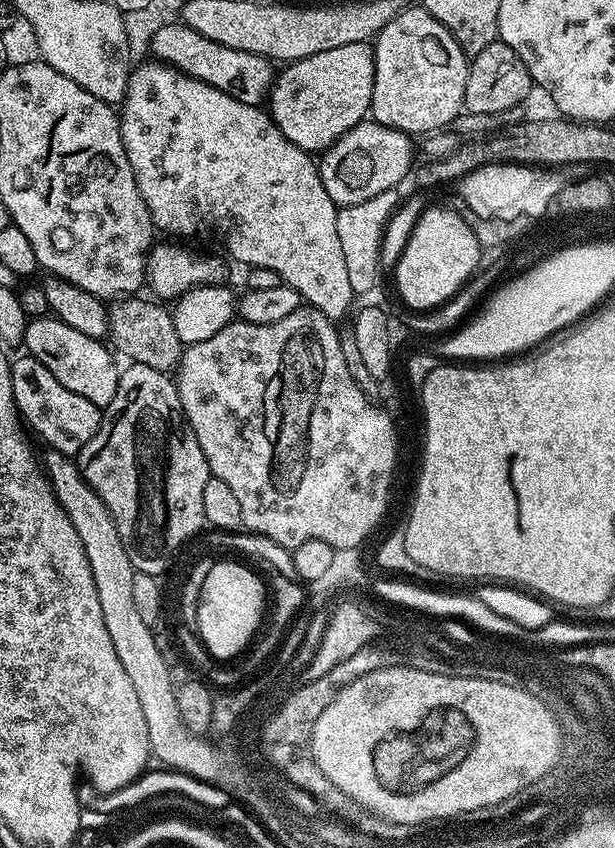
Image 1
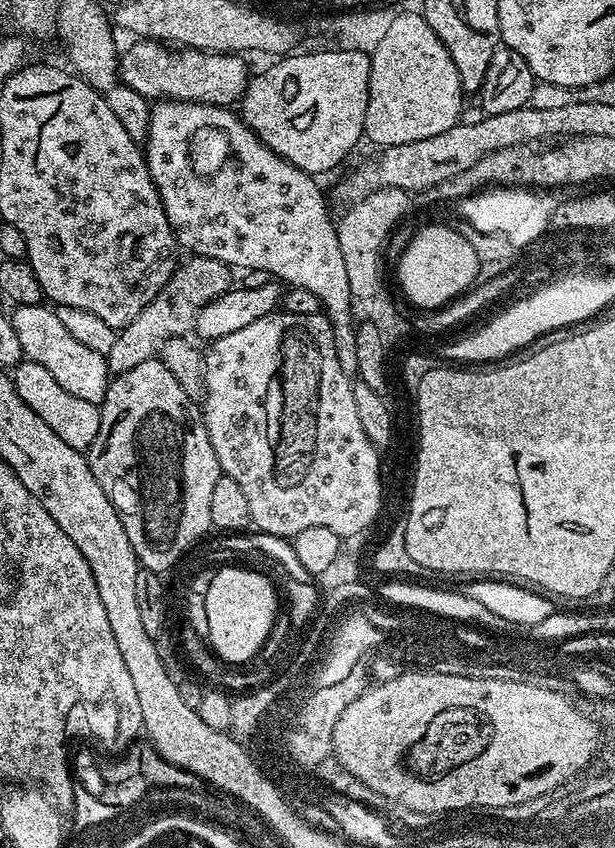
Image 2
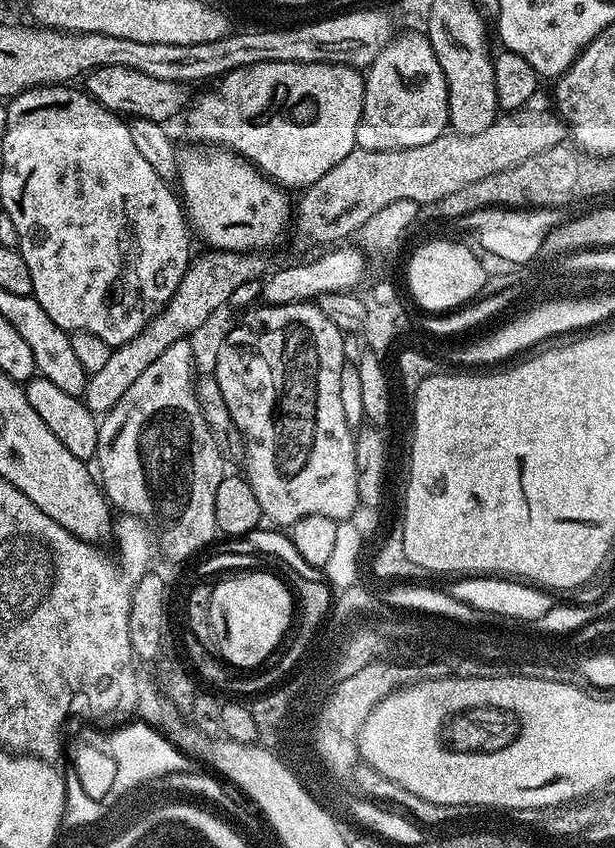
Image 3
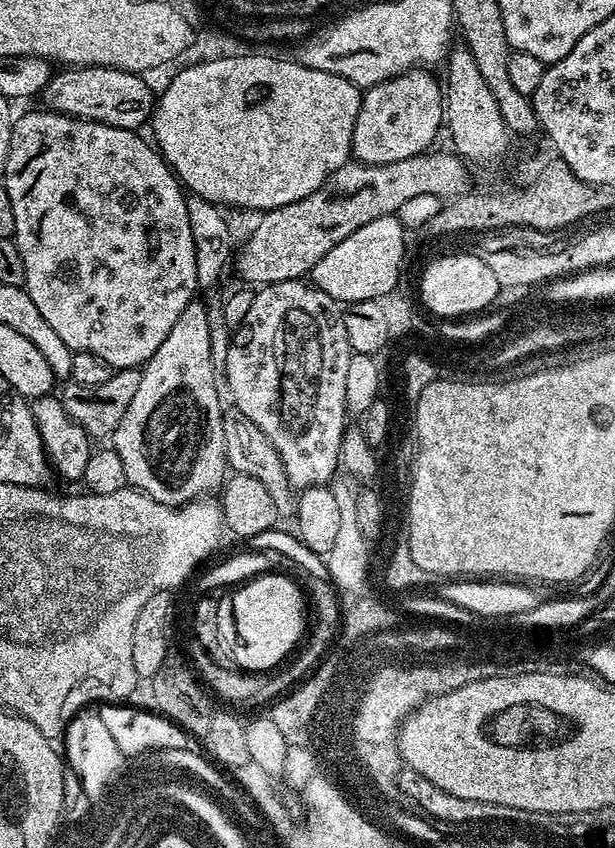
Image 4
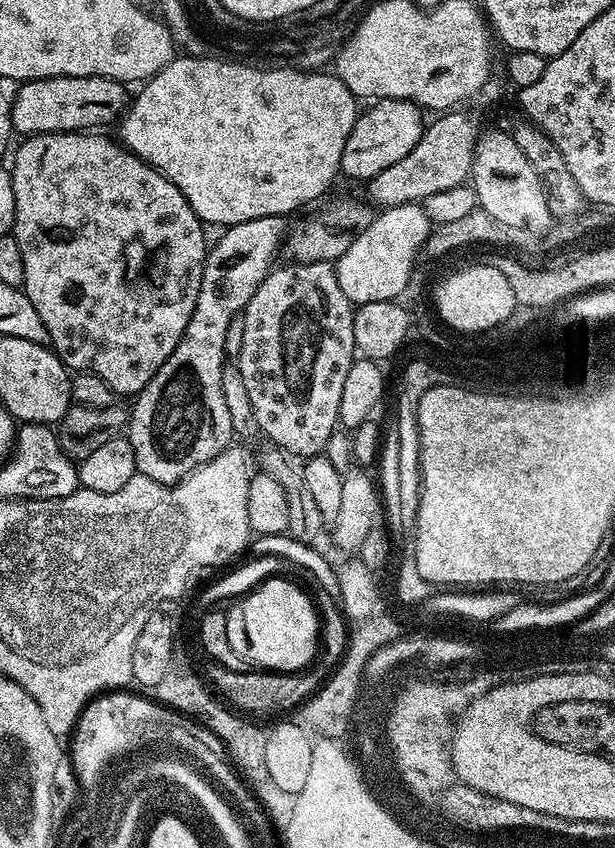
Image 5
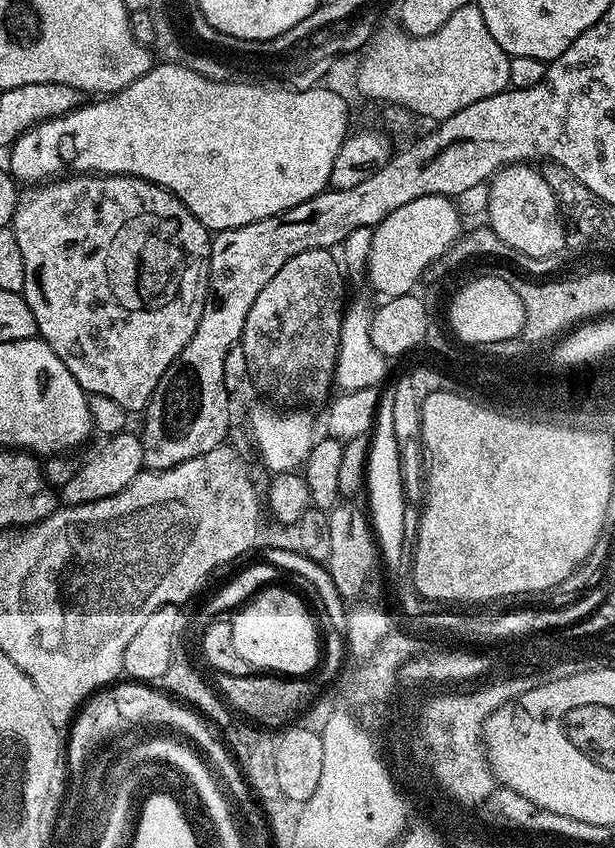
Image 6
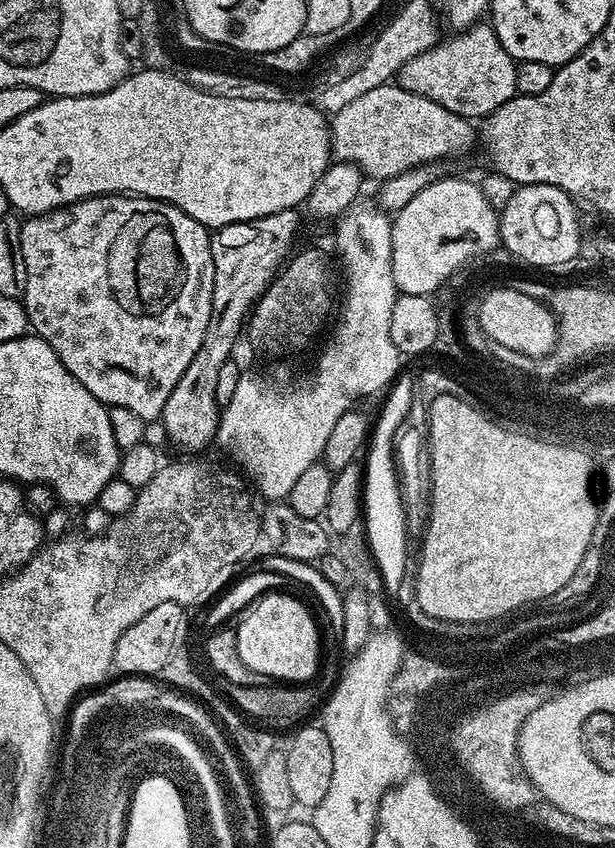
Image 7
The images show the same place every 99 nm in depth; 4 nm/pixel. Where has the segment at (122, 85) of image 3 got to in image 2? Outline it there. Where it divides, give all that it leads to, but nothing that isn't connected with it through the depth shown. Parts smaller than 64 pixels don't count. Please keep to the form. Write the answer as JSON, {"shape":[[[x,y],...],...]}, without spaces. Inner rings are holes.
{"shape":[[[147,38],[137,39],[136,44],[132,44],[128,49],[123,49],[122,55],[119,57],[119,81],[130,87],[132,90],[137,91],[149,102],[159,101],[161,98],[166,100],[189,100],[195,104],[218,104],[221,106],[232,106],[237,103],[243,97],[245,90],[248,88],[248,82],[250,79],[250,71],[244,65],[245,57],[240,54],[233,54],[231,52],[203,52],[201,48],[186,48],[181,47],[179,50],[173,50],[167,43],[159,40],[150,40]]]}

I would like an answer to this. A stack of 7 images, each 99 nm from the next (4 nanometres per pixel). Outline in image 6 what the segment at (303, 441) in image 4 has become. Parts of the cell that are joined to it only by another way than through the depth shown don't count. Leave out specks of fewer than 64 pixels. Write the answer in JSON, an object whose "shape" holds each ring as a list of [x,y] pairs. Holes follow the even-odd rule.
{"shape":[[[326,248],[294,254],[266,282],[262,294],[254,298],[250,314],[246,314],[242,337],[244,364],[257,390],[269,396],[273,405],[296,410],[327,401],[328,391],[333,391],[346,299],[345,273],[341,261],[332,255]]]}

